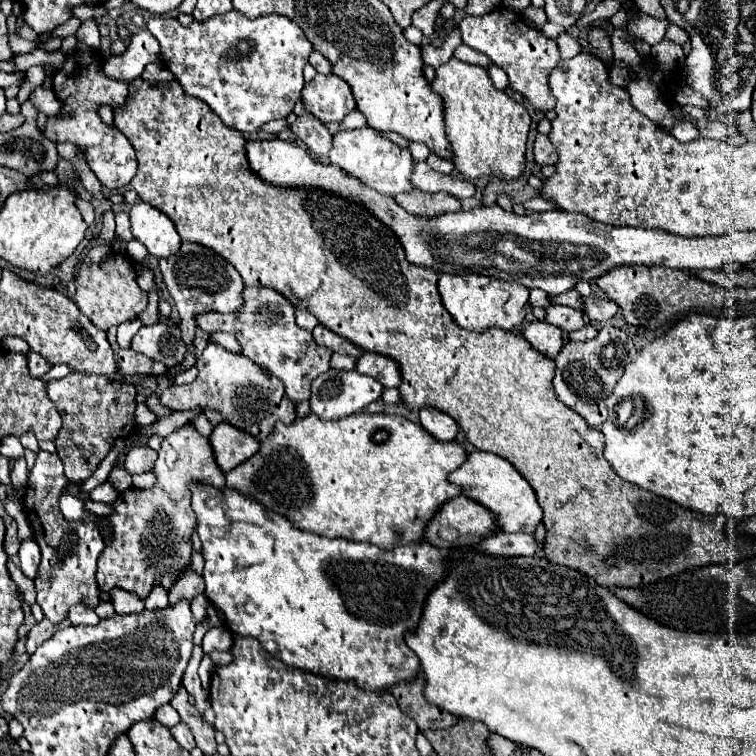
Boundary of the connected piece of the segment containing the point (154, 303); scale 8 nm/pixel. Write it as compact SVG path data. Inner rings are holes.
M156 291L148 292L148 302L146 309L139 315L143 326L154 325L161 319L158 309L159 297Z

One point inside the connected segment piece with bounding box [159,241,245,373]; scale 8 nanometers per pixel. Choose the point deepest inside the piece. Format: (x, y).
(199, 280)

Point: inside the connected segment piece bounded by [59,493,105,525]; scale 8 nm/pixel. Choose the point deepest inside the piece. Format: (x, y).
(71, 507)

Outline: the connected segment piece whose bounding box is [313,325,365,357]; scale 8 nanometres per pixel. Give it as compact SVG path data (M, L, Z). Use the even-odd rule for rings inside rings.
M317 325L313 329L313 339L319 343L319 345L325 345L329 349L333 349L335 353L343 353L343 355L351 355L351 357L359 357L363 355L365 351L361 347L357 347L355 343L351 343L349 339L343 339L341 335L333 333L331 329L323 327L323 325Z

